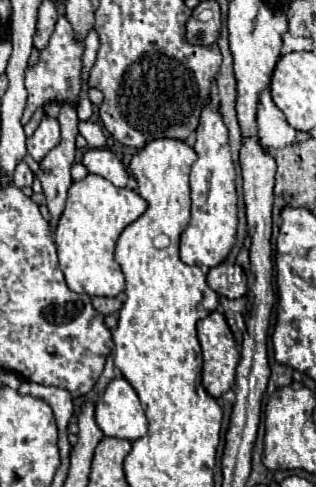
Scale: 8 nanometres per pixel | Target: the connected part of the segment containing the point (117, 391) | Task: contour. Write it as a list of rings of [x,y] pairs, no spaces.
[[[116,378],[108,384],[102,400],[96,404],[96,424],[104,436],[130,442],[148,432],[148,420],[140,400],[124,378]]]

